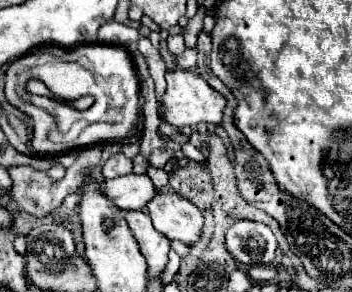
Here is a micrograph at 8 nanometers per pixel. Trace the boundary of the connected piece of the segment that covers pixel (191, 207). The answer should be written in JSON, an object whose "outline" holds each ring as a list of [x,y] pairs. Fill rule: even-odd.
{"outline":[[[157,194],[147,208],[155,230],[165,234],[169,240],[179,240],[191,246],[201,238],[205,218],[201,210],[187,198],[179,194]]]}

